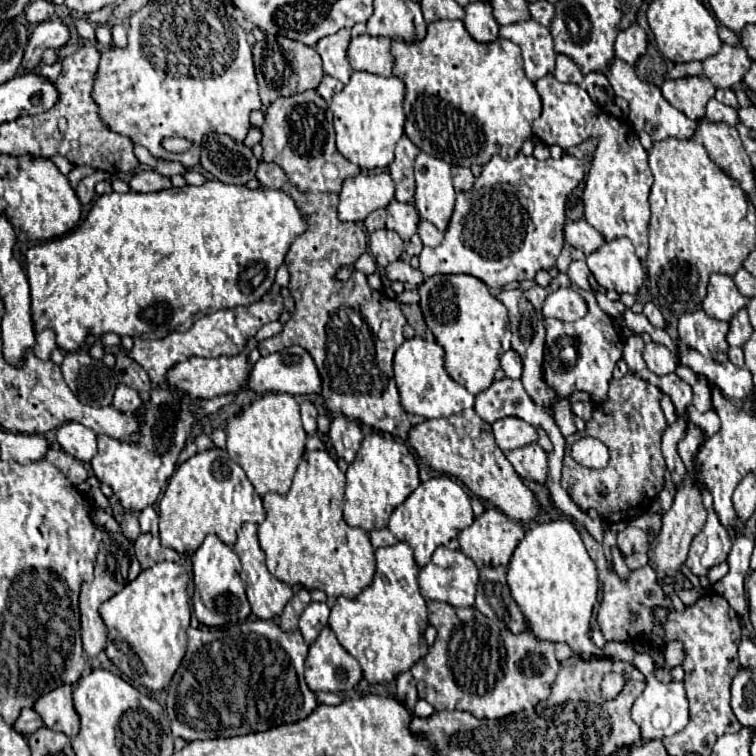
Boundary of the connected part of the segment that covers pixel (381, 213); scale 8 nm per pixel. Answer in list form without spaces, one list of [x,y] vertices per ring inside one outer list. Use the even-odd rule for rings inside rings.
[[[378,208],[374,210],[366,220],[364,220],[364,226],[368,232],[374,232],[376,228],[384,228],[384,222],[386,222],[386,210],[384,208]]]

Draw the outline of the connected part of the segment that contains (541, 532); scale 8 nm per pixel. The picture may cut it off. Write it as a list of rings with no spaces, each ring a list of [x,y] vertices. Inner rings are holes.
[[[550,520],[530,526],[508,564],[508,586],[536,638],[566,642],[582,660],[604,656],[590,640],[590,616],[600,588],[598,570],[572,522]]]

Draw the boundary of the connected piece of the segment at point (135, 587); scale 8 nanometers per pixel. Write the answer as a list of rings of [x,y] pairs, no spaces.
[[[158,562],[148,570],[142,570],[140,576],[130,582],[122,592],[114,594],[100,606],[100,616],[108,628],[108,644],[106,654],[110,662],[114,662],[132,682],[148,688],[148,690],[162,690],[174,676],[176,668],[180,666],[187,649],[187,632],[190,626],[190,604],[188,604],[188,574],[186,568],[176,562]]]

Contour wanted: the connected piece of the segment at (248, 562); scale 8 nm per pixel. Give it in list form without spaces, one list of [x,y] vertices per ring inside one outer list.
[[[246,522],[240,532],[238,532],[238,540],[234,544],[234,552],[238,554],[240,562],[242,564],[242,571],[240,577],[246,585],[246,595],[250,600],[250,606],[252,606],[252,614],[258,616],[260,620],[272,620],[276,616],[280,616],[280,612],[284,610],[286,602],[292,598],[292,588],[288,584],[284,584],[282,580],[274,578],[268,568],[266,568],[266,562],[264,562],[264,552],[258,544],[258,536],[256,536],[256,524],[252,522]]]

